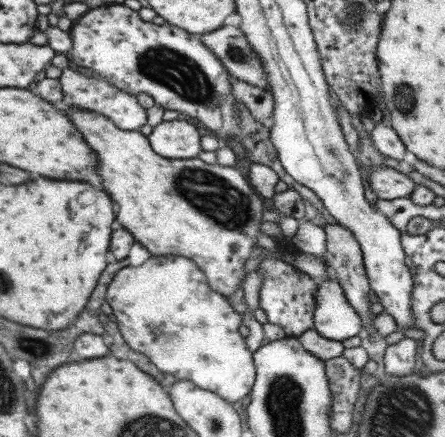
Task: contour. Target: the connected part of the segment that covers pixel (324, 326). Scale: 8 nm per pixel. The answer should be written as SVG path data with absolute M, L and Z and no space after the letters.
M327 267L328 277L317 280L313 330L324 338L342 341L357 336L361 331L361 319L348 303L344 287L340 285L336 271Z

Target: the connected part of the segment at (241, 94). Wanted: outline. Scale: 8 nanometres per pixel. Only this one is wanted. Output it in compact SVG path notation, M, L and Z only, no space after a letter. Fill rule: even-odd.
M231 77L230 83L232 83L233 96L237 98L237 101L243 102L258 122L265 127L270 127L273 124L272 110L274 108L271 92L258 86L250 86L248 82L238 78Z

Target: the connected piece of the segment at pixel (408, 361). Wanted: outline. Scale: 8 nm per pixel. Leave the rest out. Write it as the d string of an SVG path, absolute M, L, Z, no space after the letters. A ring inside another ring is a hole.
M404 338L395 344L388 345L385 352L384 365L386 374L392 374L392 376L414 374L416 356L418 356L416 339Z

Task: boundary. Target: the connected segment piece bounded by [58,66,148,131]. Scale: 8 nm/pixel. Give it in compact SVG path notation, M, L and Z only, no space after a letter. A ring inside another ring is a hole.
M66 67L60 75L59 82L62 86L62 106L65 108L78 108L78 110L92 110L110 119L122 130L138 131L141 126L148 122L146 109L140 105L137 96L129 94L124 90L118 90L112 82L104 79L86 76L71 67Z

